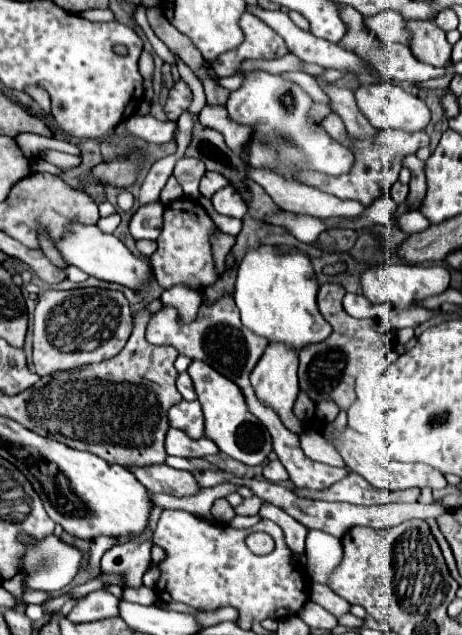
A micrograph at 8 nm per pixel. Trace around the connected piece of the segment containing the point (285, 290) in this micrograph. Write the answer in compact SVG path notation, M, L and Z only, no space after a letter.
M262 246L244 256L238 268L234 300L240 308L242 324L268 342L282 342L300 350L308 344L320 344L332 332L316 306L318 284L310 260L300 252L280 254L272 246Z

